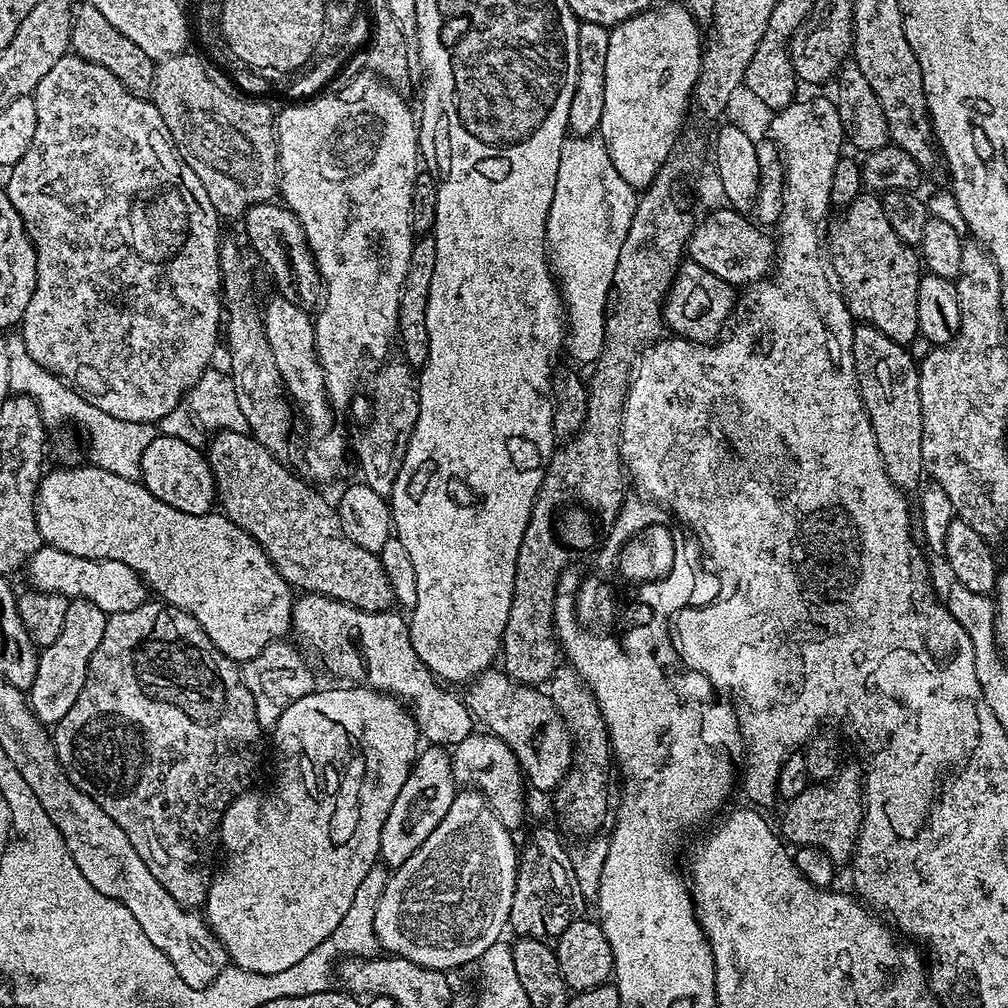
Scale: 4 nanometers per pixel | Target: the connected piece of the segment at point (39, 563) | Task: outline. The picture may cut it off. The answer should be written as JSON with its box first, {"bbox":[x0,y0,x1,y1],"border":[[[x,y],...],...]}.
{"bbox":[26,546,150,612],"border":[[[41,546],[29,558],[26,565],[28,580],[37,592],[57,592],[67,596],[69,600],[89,600],[98,606],[98,610],[107,612],[125,612],[138,610],[149,599],[150,589],[144,579],[124,562],[113,560],[95,560],[94,558],[78,558],[78,554],[66,554],[66,550],[58,550],[51,546]]]}

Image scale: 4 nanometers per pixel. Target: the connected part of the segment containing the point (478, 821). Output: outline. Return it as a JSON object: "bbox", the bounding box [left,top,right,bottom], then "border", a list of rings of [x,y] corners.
{"bbox":[374,791,518,973],"border":[[[457,791],[450,810],[446,810],[446,818],[442,818],[442,822],[438,822],[438,826],[434,826],[434,834],[430,834],[430,838],[426,838],[426,842],[422,842],[422,846],[418,850],[414,850],[414,854],[410,854],[410,858],[406,858],[406,862],[402,862],[402,866],[389,875],[382,898],[378,902],[378,910],[374,916],[377,945],[385,953],[401,956],[417,964],[419,968],[433,968],[435,972],[447,973],[448,968],[460,968],[463,964],[470,963],[471,960],[472,963],[479,961],[480,956],[486,954],[486,950],[490,950],[490,946],[494,946],[494,942],[505,935],[503,933],[504,928],[506,932],[509,927],[508,919],[510,918],[510,906],[514,902],[518,867],[518,844],[512,841],[512,836],[513,833],[488,807],[488,801],[479,791]]]}

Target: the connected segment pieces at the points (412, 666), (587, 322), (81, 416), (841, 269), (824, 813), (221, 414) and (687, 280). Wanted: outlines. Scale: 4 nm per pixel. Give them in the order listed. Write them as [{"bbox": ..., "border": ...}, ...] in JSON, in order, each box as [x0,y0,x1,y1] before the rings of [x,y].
[{"bbox":[290,592,474,746],"border":[[[306,592],[295,597],[292,605],[290,632],[293,637],[296,635],[297,641],[295,640],[295,643],[301,649],[309,648],[324,663],[325,670],[333,672],[336,676],[341,676],[344,679],[341,681],[351,682],[356,686],[375,688],[377,692],[394,694],[397,700],[410,706],[419,735],[423,739],[425,736],[429,745],[454,746],[458,742],[462,742],[462,738],[472,735],[474,717],[459,695],[455,696],[454,693],[447,692],[447,690],[452,691],[447,687],[438,686],[436,677],[429,673],[428,667],[425,664],[418,663],[408,633],[409,621],[405,617],[403,620],[399,614],[401,615],[396,610],[367,612],[361,608],[350,606],[341,600],[335,600],[329,596],[320,596],[317,592]]]},{"bbox":[546,139,637,364],"border":[[[565,139],[558,158],[554,202],[550,202],[550,214],[546,218],[546,244],[552,274],[564,298],[568,331],[566,350],[578,362],[594,364],[604,348],[608,291],[614,282],[614,266],[618,266],[618,253],[622,251],[622,242],[626,242],[626,230],[630,230],[630,218],[634,218],[637,199],[637,189],[622,179],[618,170],[614,170],[614,162],[610,162],[610,154],[603,140]]]},{"bbox":[7,334,158,479],"border":[[[12,334],[7,337],[8,357],[10,358],[9,393],[17,396],[28,396],[38,406],[40,417],[44,419],[45,429],[52,430],[59,424],[77,424],[88,435],[92,443],[91,463],[102,470],[110,470],[110,474],[118,474],[118,478],[140,479],[142,454],[146,446],[158,434],[156,424],[142,422],[122,422],[122,418],[114,418],[106,414],[106,410],[98,410],[98,406],[90,406],[90,402],[72,385],[64,383],[60,377],[50,374],[30,354],[24,345],[24,337]]]},{"bbox":[826,194,922,346],"border":[[[862,194],[843,212],[844,216],[827,225],[828,232],[826,228],[826,252],[838,291],[853,318],[882,330],[886,338],[908,346],[920,331],[918,286],[922,264],[917,249],[904,244],[894,234],[879,195]]]},{"bbox":[782,766,864,865],"border":[[[844,766],[833,780],[809,783],[798,798],[787,801],[785,808],[788,809],[784,812],[782,836],[789,845],[818,846],[830,854],[833,864],[847,865],[856,851],[856,838],[860,834],[860,823],[864,821],[861,769]]]},{"bbox":[158,368,248,448],"border":[[[210,368],[179,400],[173,410],[158,422],[158,428],[161,435],[179,438],[200,448],[219,432],[248,432],[248,423],[243,417],[243,411],[239,409],[238,396],[234,391],[231,377],[225,371],[222,373]]]},{"bbox":[662,262,737,344],"border":[[[684,262],[676,271],[668,297],[664,299],[662,305],[664,322],[669,329],[673,328],[676,331],[673,333],[677,337],[693,340],[696,344],[706,344],[715,341],[721,335],[720,323],[723,322],[724,315],[728,311],[728,315],[733,311],[737,300],[737,289],[722,278],[718,278],[718,274],[710,274],[710,270],[706,270],[702,266]]]}]

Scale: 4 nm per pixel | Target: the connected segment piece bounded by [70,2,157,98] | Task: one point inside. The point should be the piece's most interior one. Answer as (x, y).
(93, 39)

